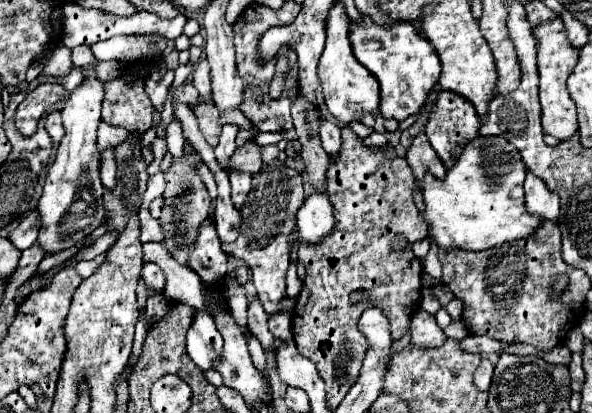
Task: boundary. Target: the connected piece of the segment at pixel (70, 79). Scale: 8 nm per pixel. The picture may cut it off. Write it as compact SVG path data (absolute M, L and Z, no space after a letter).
M72 66L66 76L42 76L42 74L40 74L36 80L29 83L29 86L34 88L38 86L38 84L42 84L42 82L58 82L58 84L62 84L62 86L66 88L66 92L70 94L74 88L78 88L78 86L84 82L84 74L82 74L82 68Z

